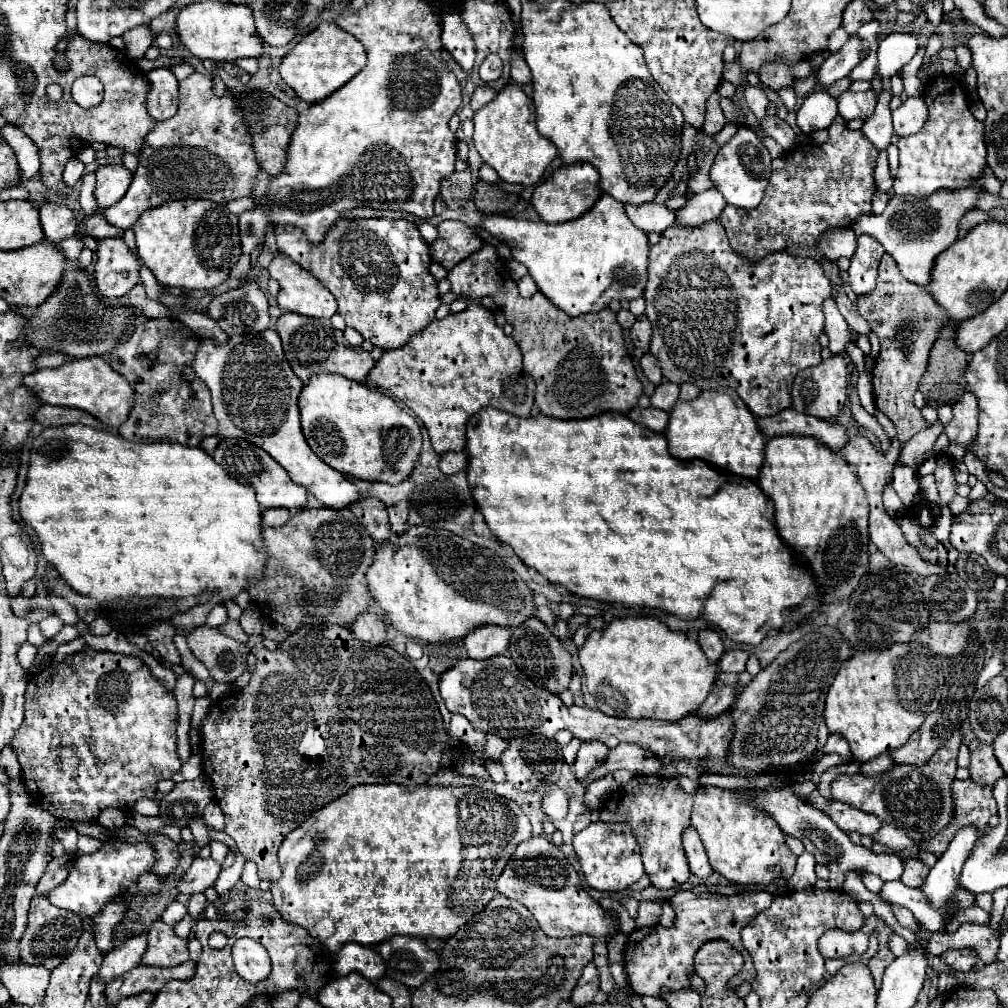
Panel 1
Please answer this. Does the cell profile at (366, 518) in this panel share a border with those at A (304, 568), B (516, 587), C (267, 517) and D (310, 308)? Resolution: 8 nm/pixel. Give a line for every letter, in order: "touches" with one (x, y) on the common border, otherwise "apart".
A: touches (362, 525)
B: touches (385, 539)
C: apart
D: apart

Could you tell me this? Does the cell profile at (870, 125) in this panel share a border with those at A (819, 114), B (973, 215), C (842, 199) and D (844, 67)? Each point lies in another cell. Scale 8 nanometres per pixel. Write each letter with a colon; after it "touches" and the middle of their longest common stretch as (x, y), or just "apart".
A: apart
B: apart
C: touches (870, 140)
D: apart

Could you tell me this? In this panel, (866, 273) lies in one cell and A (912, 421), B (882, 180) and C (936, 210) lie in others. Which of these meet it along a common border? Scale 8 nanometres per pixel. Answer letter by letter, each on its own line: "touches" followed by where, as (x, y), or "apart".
A: touches (876, 277)
B: apart
C: touches (875, 238)

